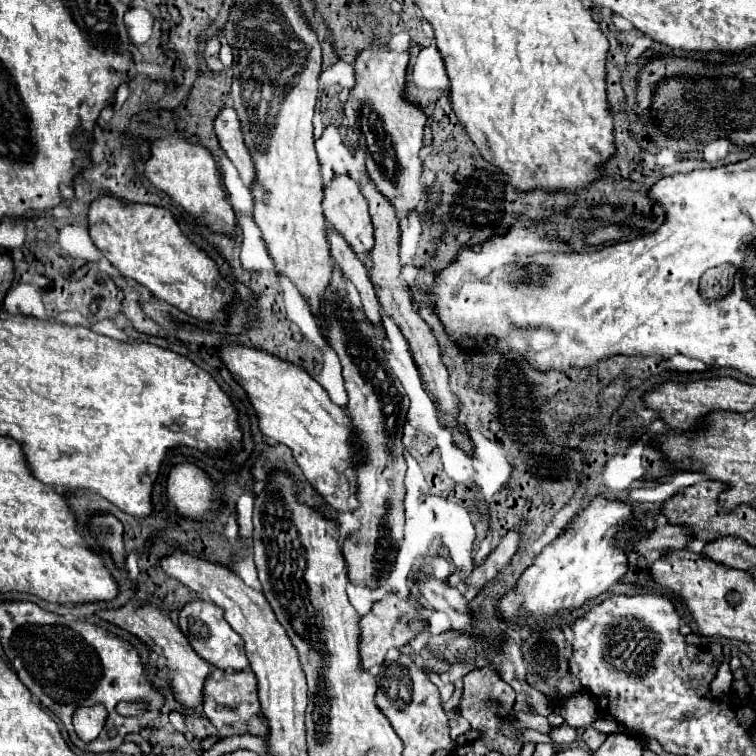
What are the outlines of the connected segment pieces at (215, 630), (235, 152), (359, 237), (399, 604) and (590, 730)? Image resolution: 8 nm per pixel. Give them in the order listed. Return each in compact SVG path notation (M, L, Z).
M194 601L188 603L182 611L180 611L180 629L184 631L184 635L188 637L192 649L210 665L218 667L218 669L232 669L232 671L244 671L250 667L246 653L244 653L244 641L242 637L228 625L228 621L224 619L224 611L210 603L210 601Z
M224 107L220 111L220 115L216 117L214 127L216 127L216 137L222 145L222 149L226 151L228 159L238 169L244 185L250 189L254 183L254 177L256 177L256 167L242 141L242 131L240 131L240 121L238 121L236 111L230 107Z
M334 177L334 183L330 189L324 191L324 215L328 219L330 225L334 225L334 229L346 239L346 243L354 249L354 253L358 257L366 257L370 253L370 249L374 247L374 227L368 215L368 201L364 199L364 195L360 193L360 187L348 177Z
M388 593L382 601L378 601L372 611L360 619L360 665L364 665L364 669L370 669L382 663L390 647L402 647L418 633L422 633L424 623L416 619L418 613L418 609L398 599L394 593Z
M588 725L586 729L584 729L584 735L582 735L582 739L584 739L584 743L588 745L588 749L592 749L592 751L596 751L602 743L604 743L604 739L606 739L606 735L602 735L600 731L596 731L592 725Z

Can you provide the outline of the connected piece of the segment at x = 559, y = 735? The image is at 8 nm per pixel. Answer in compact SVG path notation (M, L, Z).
M562 725L562 727L556 727L550 731L550 737L554 739L554 743L558 745L568 745L568 743L574 743L576 741L576 729L570 727L570 725Z

